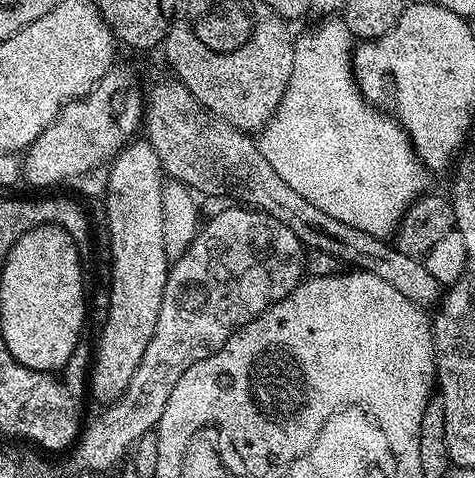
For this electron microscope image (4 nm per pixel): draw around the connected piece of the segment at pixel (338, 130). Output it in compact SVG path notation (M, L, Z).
M327 17L320 23L323 23L320 27L315 27L312 31L305 32L300 39L298 36L294 40L293 73L289 77L289 85L281 97L281 105L277 105L275 116L267 122L267 126L263 128L257 142L261 153L265 153L265 161L269 161L269 165L273 165L273 169L277 169L281 181L285 181L285 185L290 185L297 193L301 193L301 197L305 197L305 201L317 205L317 209L321 209L321 213L329 213L329 217L337 217L337 221L345 221L345 225L353 225L370 235L387 237L398 227L407 206L428 190L428 172L419 156L415 154L415 149L411 145L411 138L405 134L403 124L399 122L398 118L392 117L374 106L365 105L363 93L359 90L353 74L353 37L348 33L343 18Z

